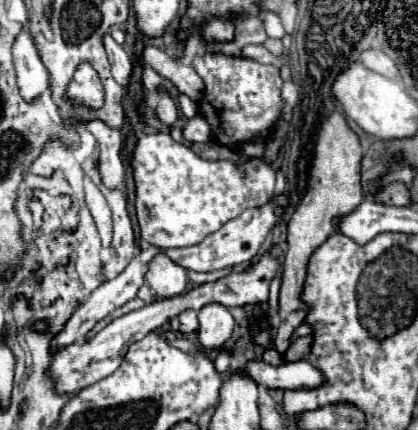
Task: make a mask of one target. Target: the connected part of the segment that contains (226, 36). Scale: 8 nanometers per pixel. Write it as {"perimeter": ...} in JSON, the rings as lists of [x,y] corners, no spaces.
{"perimeter":[[[214,18],[210,22],[204,24],[204,28],[200,30],[202,32],[202,42],[204,44],[214,44],[214,42],[232,42],[234,40],[234,28],[236,24],[230,20],[230,18]]]}

